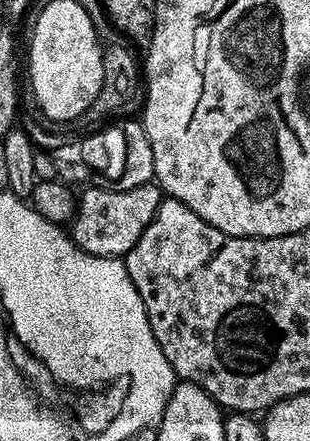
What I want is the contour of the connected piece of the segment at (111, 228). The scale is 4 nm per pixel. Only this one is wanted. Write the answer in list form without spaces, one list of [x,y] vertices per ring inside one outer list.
[[[150,182],[143,186],[135,186],[135,190],[119,190],[114,192],[112,187],[105,188],[89,188],[85,186],[80,189],[79,202],[81,205],[81,240],[79,236],[79,246],[84,249],[87,254],[92,256],[115,256],[124,257],[135,246],[135,242],[139,242],[139,238],[143,234],[143,230],[147,230],[147,226],[155,218],[155,214],[159,210],[163,199],[163,192],[156,183]]]

